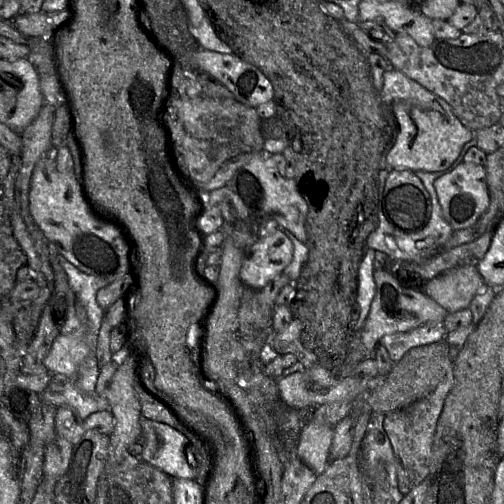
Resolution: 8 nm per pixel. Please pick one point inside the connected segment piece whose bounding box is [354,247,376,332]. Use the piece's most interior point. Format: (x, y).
(366, 289)

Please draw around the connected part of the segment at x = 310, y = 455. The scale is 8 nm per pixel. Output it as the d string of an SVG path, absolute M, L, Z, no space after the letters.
M307 422L301 430L297 456L310 467L316 475L322 474L330 463L330 447L334 427L315 422Z

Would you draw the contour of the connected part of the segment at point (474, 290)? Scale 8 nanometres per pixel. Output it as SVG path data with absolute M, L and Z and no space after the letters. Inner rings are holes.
M465 264L426 281L423 292L452 313L468 308L485 284L477 265Z

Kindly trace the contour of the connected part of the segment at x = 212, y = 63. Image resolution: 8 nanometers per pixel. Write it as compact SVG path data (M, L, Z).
M197 50L196 70L222 83L236 101L247 107L256 109L273 100L274 91L269 79L260 69L237 55Z

